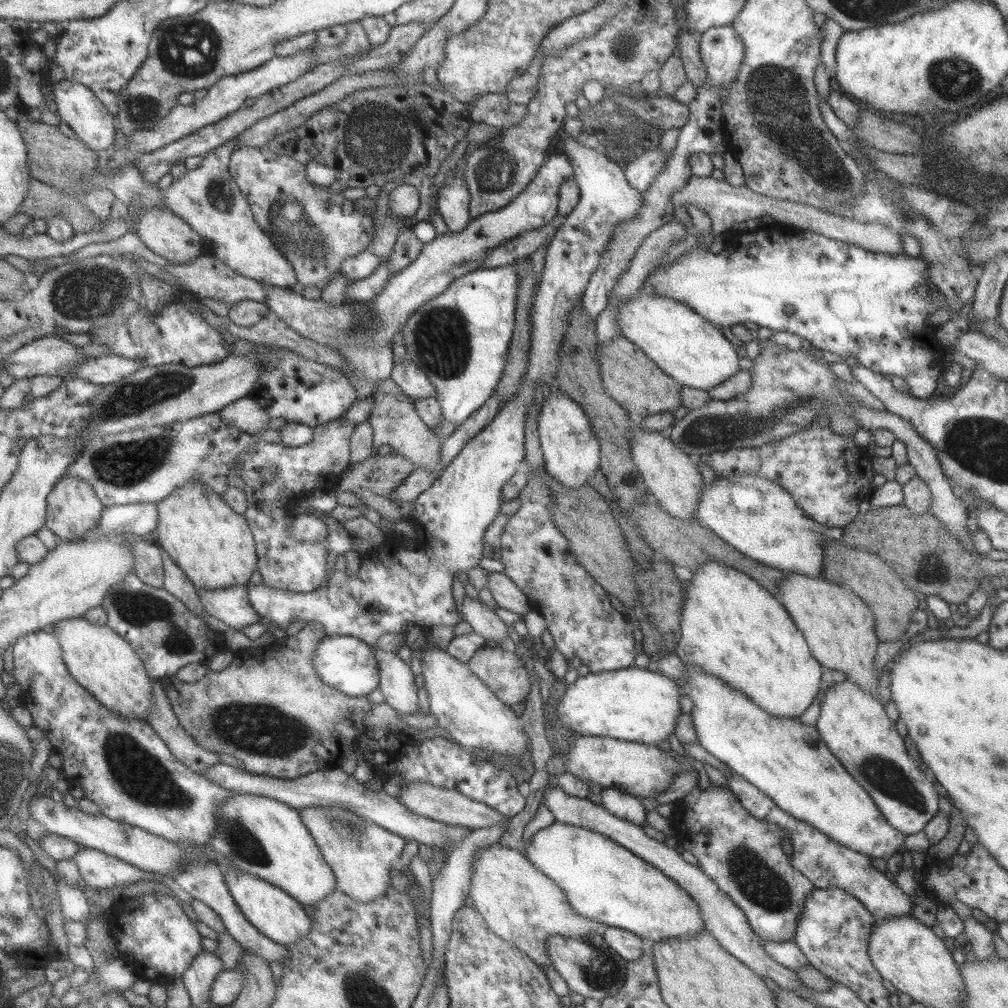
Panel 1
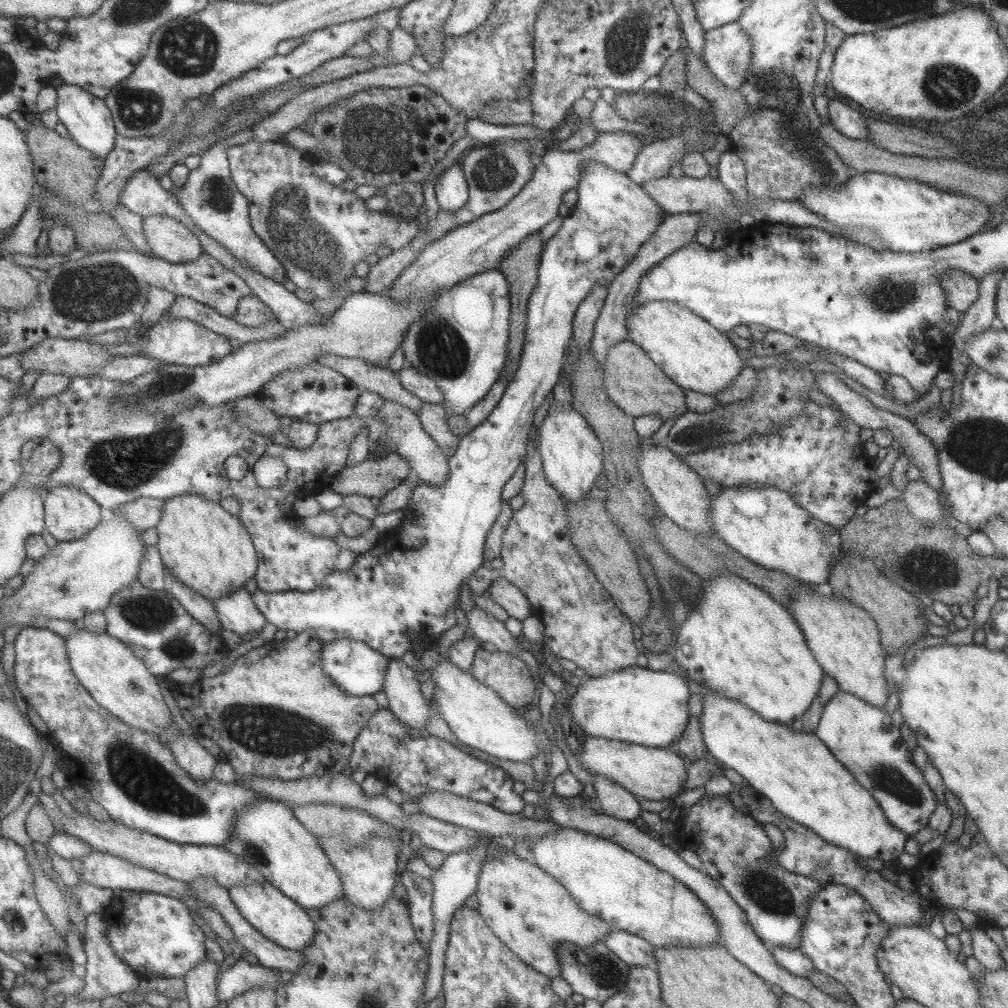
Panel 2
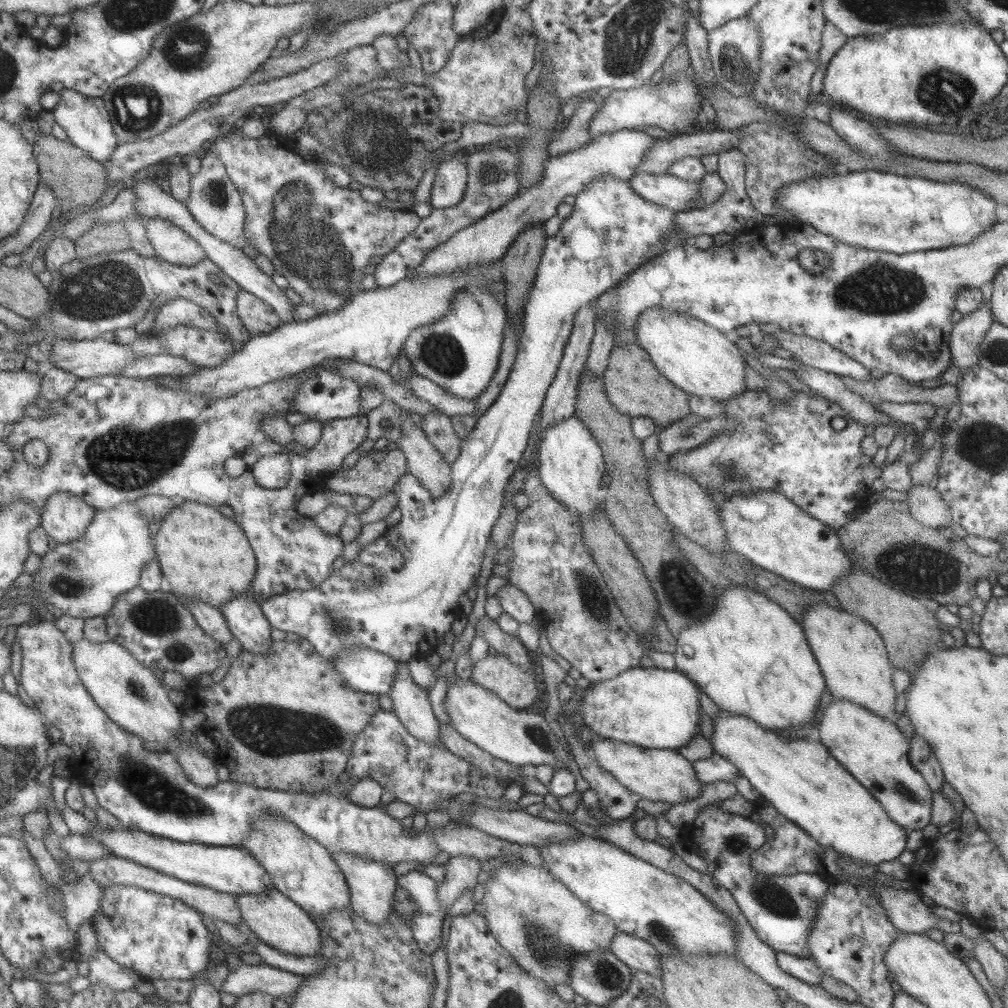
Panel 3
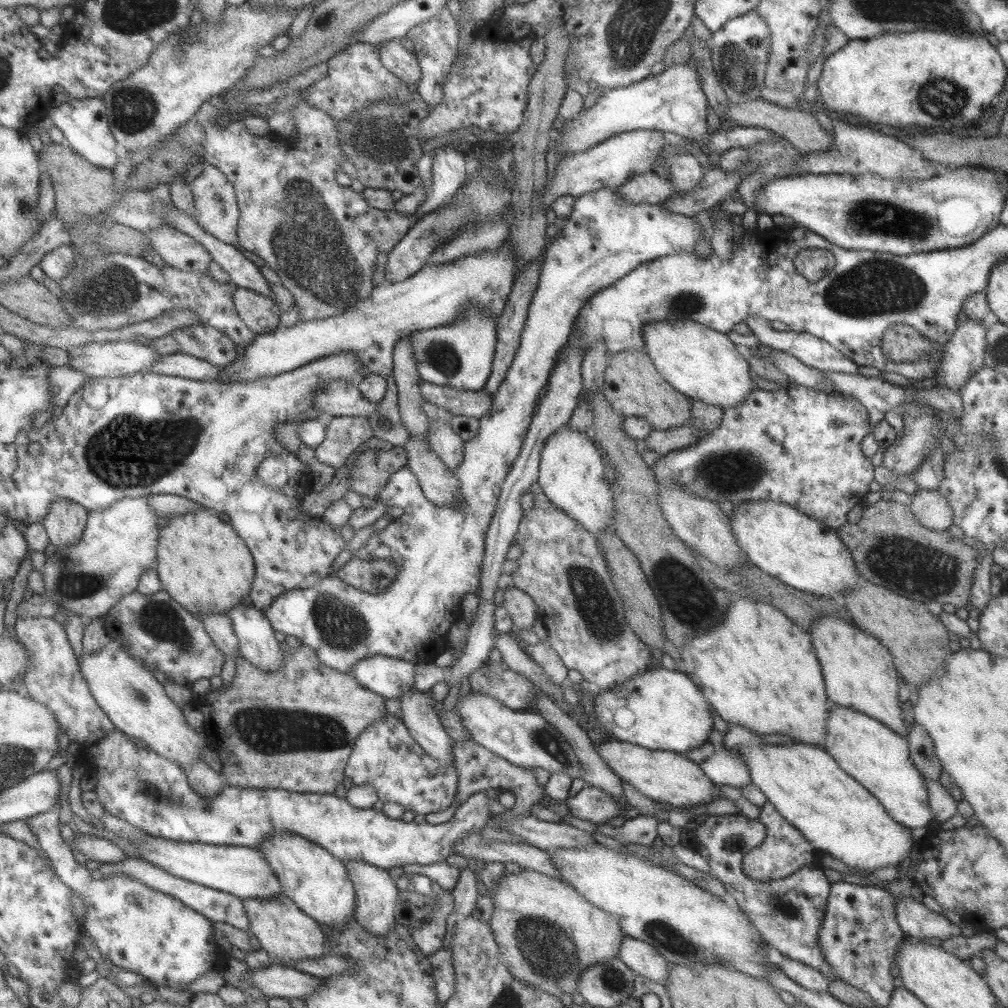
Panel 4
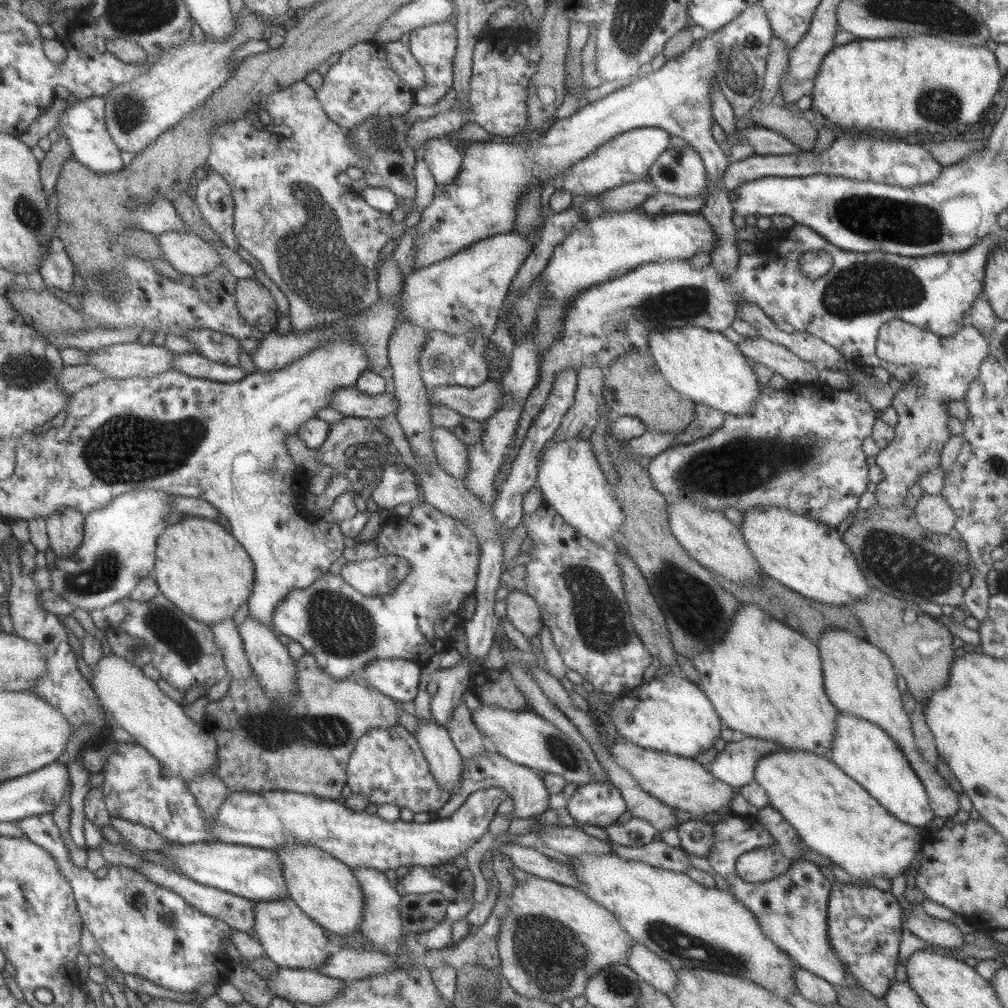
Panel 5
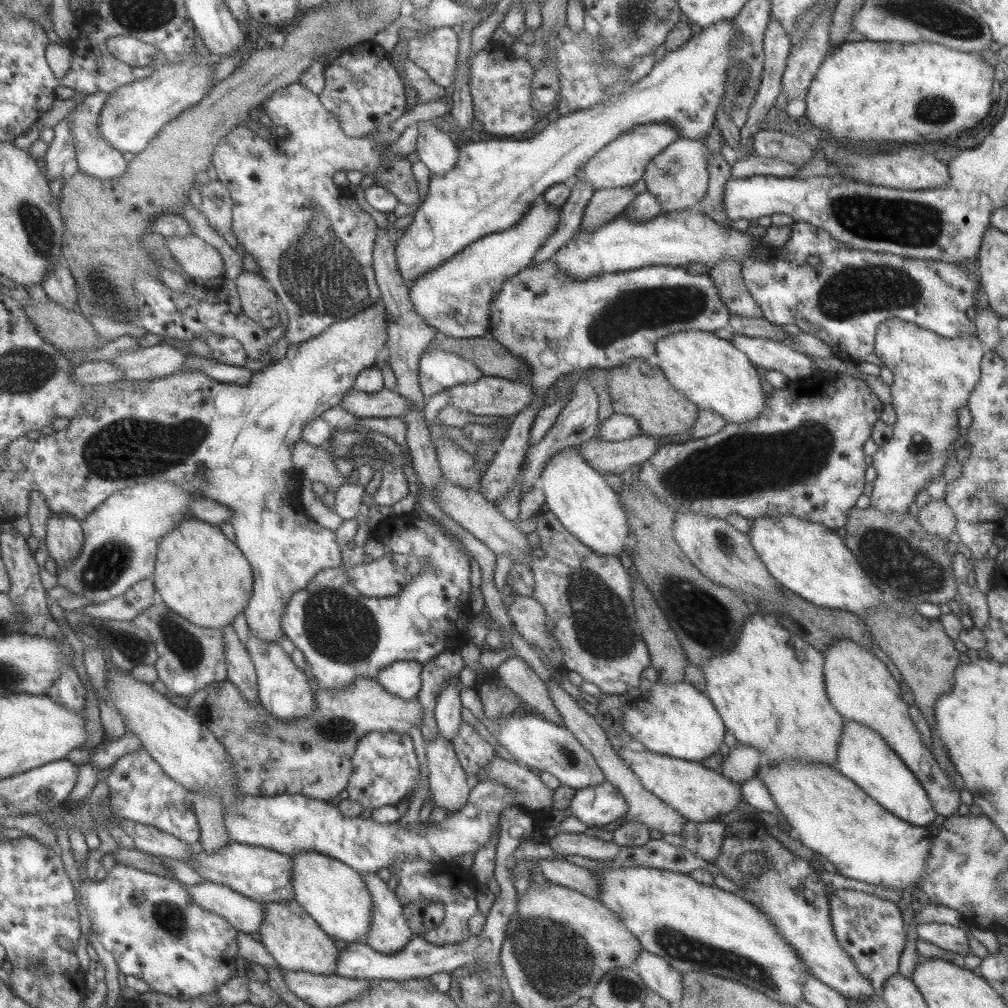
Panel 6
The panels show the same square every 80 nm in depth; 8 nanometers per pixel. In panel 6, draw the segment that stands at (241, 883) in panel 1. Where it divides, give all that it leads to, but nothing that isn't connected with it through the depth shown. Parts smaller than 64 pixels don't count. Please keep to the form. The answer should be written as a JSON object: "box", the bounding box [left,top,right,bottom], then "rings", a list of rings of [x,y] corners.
{"box":[258,900,340,975],"rings":[[[295,900],[264,903],[264,917],[258,933],[273,960],[285,970],[309,974],[333,975],[340,948]]]}

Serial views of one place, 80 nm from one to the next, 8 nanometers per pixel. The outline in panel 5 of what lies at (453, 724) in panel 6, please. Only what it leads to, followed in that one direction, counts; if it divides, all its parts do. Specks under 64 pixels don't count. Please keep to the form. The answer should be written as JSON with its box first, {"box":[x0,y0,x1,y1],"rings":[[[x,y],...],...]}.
{"box":[429,658,476,727],"rings":[[[462,658],[459,664],[451,668],[440,668],[436,670],[429,680],[434,680],[437,690],[431,697],[430,713],[432,720],[441,727],[445,727],[453,709],[460,703],[462,694],[469,689],[469,678],[467,676],[471,666],[476,664],[467,663]]]}

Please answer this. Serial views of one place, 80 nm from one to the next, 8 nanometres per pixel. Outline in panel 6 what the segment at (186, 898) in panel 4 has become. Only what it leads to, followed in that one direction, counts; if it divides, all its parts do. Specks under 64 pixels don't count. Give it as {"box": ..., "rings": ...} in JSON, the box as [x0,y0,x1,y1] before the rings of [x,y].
{"box":[184,881,264,933],"rings":[[[201,881],[197,885],[184,885],[186,891],[190,894],[193,902],[196,902],[201,908],[214,912],[222,916],[236,931],[244,933],[258,932],[264,917],[264,903],[244,897],[236,893],[228,886],[223,886],[214,882]]]}

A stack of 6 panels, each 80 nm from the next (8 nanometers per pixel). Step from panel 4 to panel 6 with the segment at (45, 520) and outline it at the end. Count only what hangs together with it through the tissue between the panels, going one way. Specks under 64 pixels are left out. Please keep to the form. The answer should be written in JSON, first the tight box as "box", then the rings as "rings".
{"box":[43,514,83,570],"rings":[[[70,514],[50,515],[43,544],[48,550],[48,556],[56,564],[56,570],[67,570],[82,549],[83,543],[81,521]]]}

